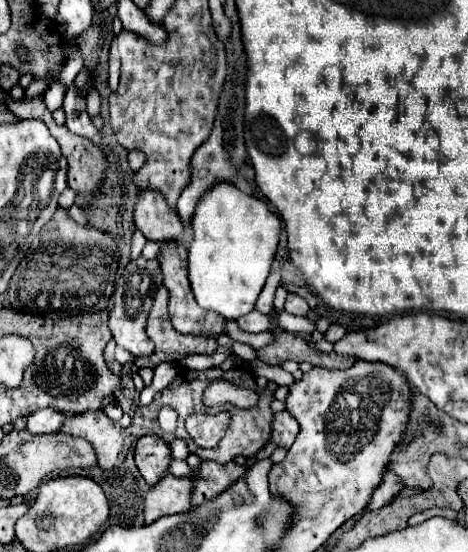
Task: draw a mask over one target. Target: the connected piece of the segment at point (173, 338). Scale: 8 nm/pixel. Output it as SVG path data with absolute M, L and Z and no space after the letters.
M159 287L147 321L147 335L155 343L155 353L151 357L145 357L143 359L145 363L135 363L139 367L155 369L163 361L175 363L191 353L213 355L217 349L217 341L211 337L183 335L175 331L171 319L167 317L167 305L169 305L169 291L165 287Z

